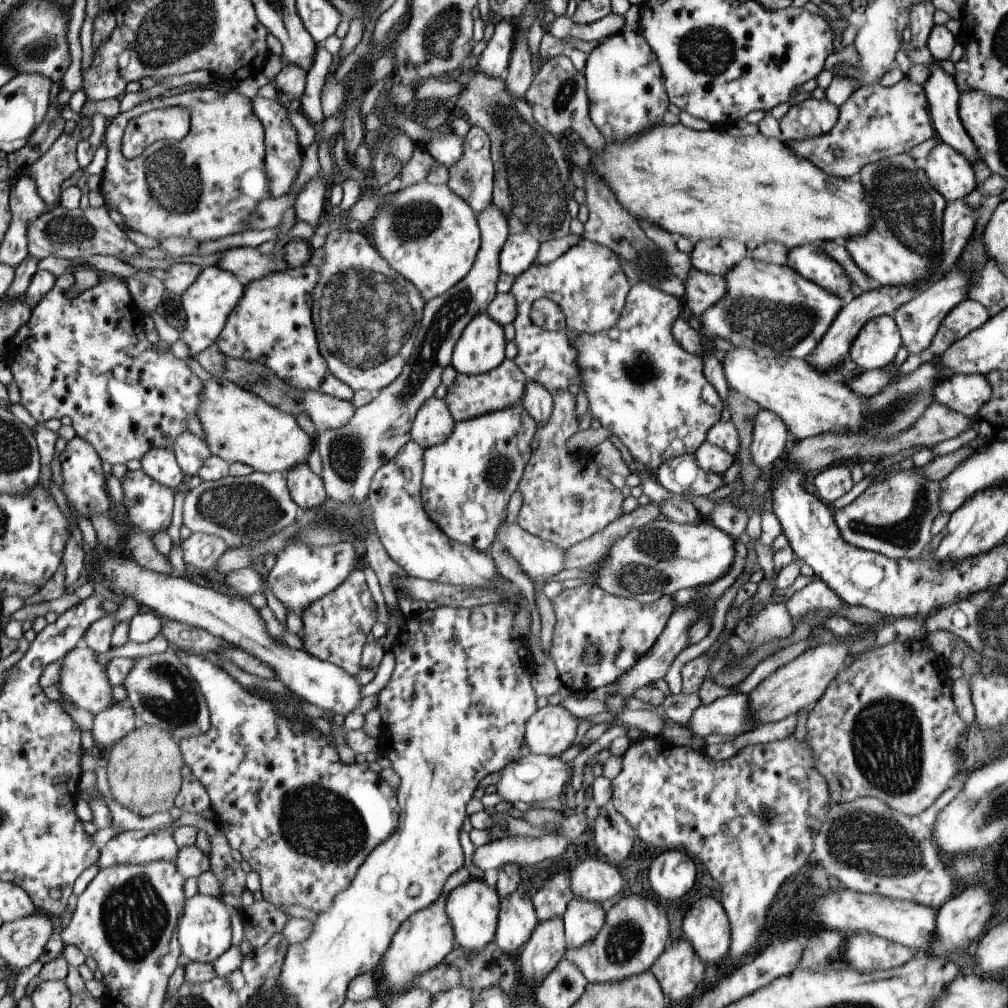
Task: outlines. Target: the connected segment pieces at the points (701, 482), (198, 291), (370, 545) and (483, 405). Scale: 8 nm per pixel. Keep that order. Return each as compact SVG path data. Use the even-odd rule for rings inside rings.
M683 454L664 462L654 473L658 483L670 494L708 496L724 486L724 474L707 473L697 463L694 454Z
M216 265L206 267L198 275L198 278L184 290L181 295L182 306L184 307L187 321L185 329L179 332L180 340L183 341L192 357L198 356L205 348L220 336L230 312L236 308L244 294L245 282L241 282L232 272L220 270Z
M370 532L370 534L366 536L364 544L366 544L366 553L363 560L376 573L385 598L385 604L388 604L388 608L392 608L394 612L398 612L398 598L396 598L394 586L392 586L392 578L394 574L403 577L408 576L408 574L404 572L404 568L398 566L398 564L388 556L377 534Z
M505 358L500 366L496 366L489 373L472 376L457 374L456 380L447 387L444 399L455 422L462 422L520 402L527 382L526 375L516 363L512 359Z

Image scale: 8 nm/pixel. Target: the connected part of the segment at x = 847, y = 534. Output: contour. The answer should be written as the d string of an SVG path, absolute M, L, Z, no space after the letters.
M920 468L896 470L882 482L873 482L850 504L834 511L839 532L850 545L883 554L891 559L919 559L922 550L932 540L931 527L940 514L938 500L942 480L928 480Z

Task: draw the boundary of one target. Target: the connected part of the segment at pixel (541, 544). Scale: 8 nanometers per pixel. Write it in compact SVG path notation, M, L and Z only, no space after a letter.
M518 522L498 526L496 542L500 542L530 576L537 593L543 590L548 578L564 569L565 550L528 533Z

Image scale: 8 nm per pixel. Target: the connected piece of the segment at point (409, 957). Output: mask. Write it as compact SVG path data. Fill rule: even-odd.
M466 867L460 868L451 874L440 893L440 896L430 906L411 914L394 933L390 948L386 950L382 958L383 979L388 982L391 990L398 994L417 985L418 976L428 972L430 968L438 966L456 948L454 942L454 930L450 924L450 918L446 914L446 899L458 886L470 882L472 874Z

